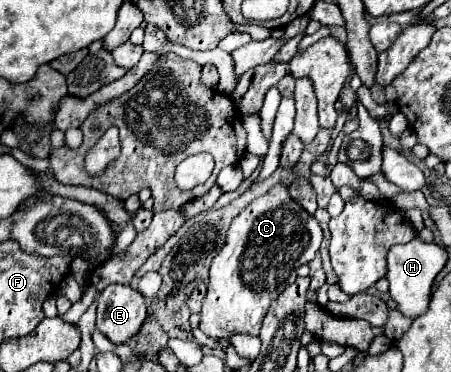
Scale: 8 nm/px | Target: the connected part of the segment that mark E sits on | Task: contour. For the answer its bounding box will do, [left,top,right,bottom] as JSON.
[96,285,146,345]

